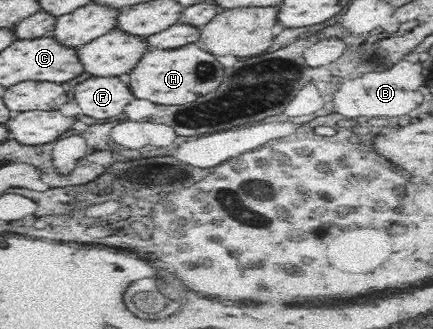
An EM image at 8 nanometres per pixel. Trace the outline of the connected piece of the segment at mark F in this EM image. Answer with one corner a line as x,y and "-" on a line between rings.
90,77
76,84
70,95
83,114
97,120
118,118
125,106
135,99
119,77

